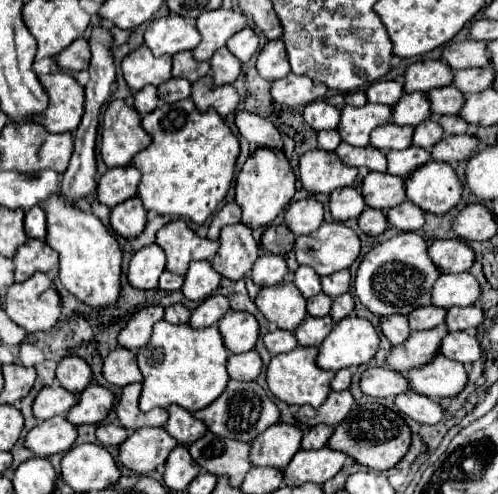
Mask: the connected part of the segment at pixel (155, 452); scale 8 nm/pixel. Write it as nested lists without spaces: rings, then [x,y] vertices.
[[[139,428],[119,446],[119,460],[133,472],[147,474],[159,470],[175,446],[165,428]]]

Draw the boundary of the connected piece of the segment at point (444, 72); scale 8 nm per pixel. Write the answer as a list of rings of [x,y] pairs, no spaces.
[[[417,60],[405,72],[405,92],[429,92],[433,88],[449,86],[453,82],[453,70],[445,60]]]

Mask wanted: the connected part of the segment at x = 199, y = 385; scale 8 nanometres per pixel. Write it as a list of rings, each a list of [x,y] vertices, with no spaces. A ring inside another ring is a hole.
[[[165,320],[157,322],[153,326],[153,336],[151,336],[149,344],[139,348],[139,352],[137,352],[137,362],[139,362],[141,374],[143,374],[143,392],[141,392],[139,408],[143,412],[149,412],[155,406],[169,408],[171,404],[179,404],[189,412],[197,412],[197,410],[205,408],[207,404],[215,402],[223,394],[223,390],[227,388],[227,382],[229,382],[229,374],[225,368],[227,358],[229,358],[229,350],[225,348],[223,336],[217,330],[217,326],[193,330],[187,324],[185,326],[173,326]]]

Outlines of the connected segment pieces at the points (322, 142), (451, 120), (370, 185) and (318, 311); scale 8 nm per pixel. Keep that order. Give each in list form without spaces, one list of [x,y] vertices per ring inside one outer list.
[[[321,130],[317,140],[319,140],[319,148],[335,150],[339,146],[339,142],[341,142],[341,136],[339,136],[337,130]]]
[[[441,116],[439,124],[443,126],[445,134],[465,134],[469,128],[469,124],[459,116]]]
[[[369,172],[361,186],[365,204],[369,208],[377,208],[387,212],[389,208],[395,208],[397,204],[403,204],[407,200],[405,196],[405,180],[401,176],[393,174],[381,174],[381,172]]]
[[[323,292],[313,296],[313,300],[307,300],[307,312],[311,316],[327,316],[331,312],[331,298]]]

